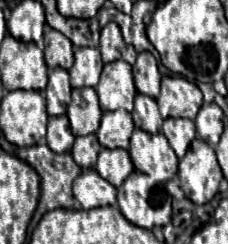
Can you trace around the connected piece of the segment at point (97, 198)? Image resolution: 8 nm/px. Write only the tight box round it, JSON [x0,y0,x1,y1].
[74,169,116,209]

